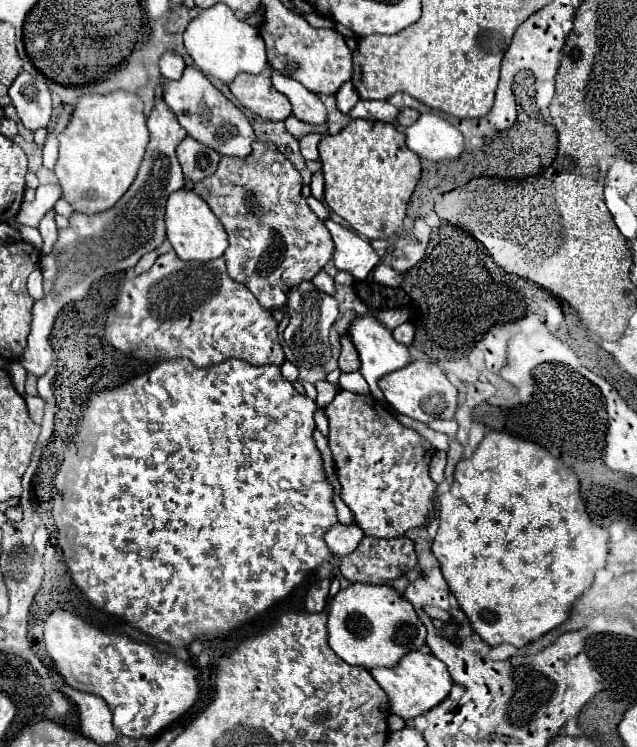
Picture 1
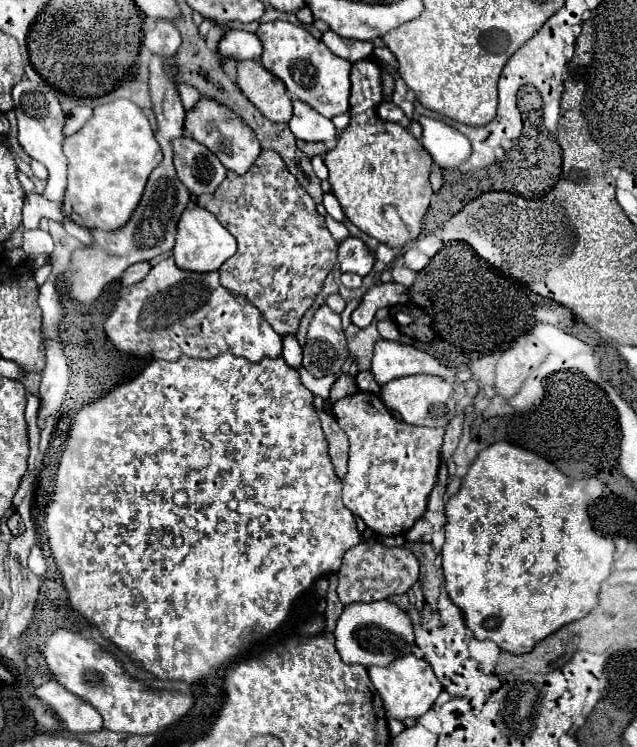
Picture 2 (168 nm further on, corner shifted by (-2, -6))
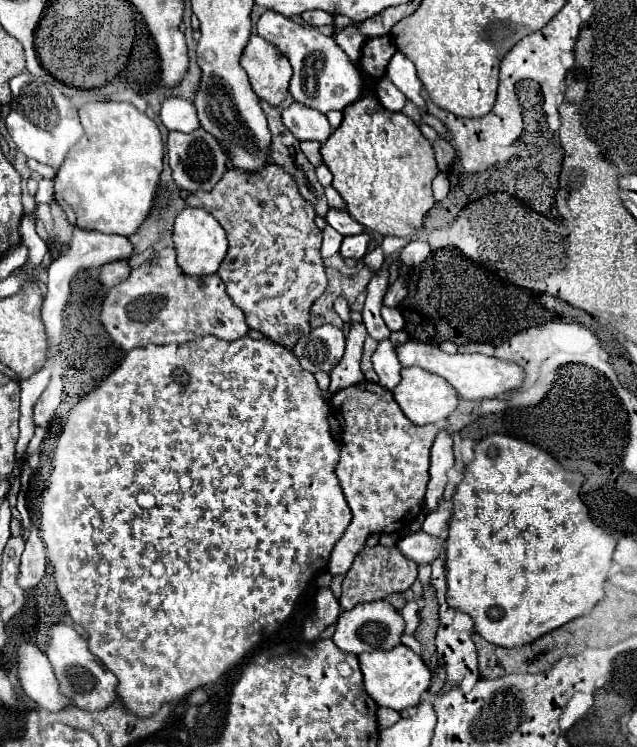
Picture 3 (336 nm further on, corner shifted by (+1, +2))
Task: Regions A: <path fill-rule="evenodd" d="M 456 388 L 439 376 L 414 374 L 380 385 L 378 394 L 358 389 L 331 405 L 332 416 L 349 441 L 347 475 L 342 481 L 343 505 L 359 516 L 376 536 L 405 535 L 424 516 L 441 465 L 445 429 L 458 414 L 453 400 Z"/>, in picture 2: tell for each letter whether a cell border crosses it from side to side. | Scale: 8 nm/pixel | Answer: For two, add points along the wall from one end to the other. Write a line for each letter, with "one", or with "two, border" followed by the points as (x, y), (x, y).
A: two, border (378, 394), (381, 402), (388, 409), (409, 424), (414, 426), (445, 427)

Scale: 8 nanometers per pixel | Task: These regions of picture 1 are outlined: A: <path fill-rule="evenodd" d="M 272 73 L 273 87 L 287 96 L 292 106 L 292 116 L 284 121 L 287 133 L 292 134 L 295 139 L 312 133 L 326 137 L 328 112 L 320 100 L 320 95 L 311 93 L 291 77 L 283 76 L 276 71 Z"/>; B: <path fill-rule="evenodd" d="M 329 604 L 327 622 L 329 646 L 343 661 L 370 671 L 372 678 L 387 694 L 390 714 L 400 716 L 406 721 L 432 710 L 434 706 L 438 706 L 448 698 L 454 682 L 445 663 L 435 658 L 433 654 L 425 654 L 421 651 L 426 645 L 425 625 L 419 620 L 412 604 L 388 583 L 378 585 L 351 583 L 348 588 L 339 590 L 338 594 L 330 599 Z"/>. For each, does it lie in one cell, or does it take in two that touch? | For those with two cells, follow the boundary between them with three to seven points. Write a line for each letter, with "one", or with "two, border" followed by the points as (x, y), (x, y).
A: two, border (292, 116), (294, 115), (308, 123), (325, 123)
B: two, border (420, 650), (412, 649), (393, 665), (373, 667), (370, 671)

